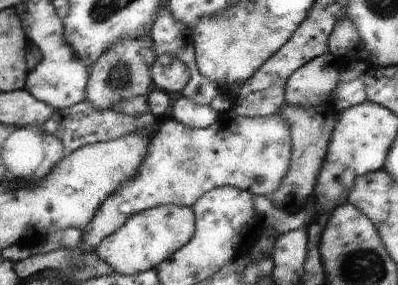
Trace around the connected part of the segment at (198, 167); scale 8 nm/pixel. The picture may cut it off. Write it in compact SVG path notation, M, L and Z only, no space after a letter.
M279 112L269 117L250 118L231 115L208 128L186 126L174 117L162 120L155 136L151 139L149 153L139 171L102 205L95 219L82 230L82 240L79 244L81 253L86 255L93 251L97 252L103 241L117 233L138 213L168 205L193 208L206 193L215 188L231 186L247 190L257 197L269 197L279 189L283 179L287 176L288 170L291 168L292 153L294 153L294 147L292 146L290 125Z

